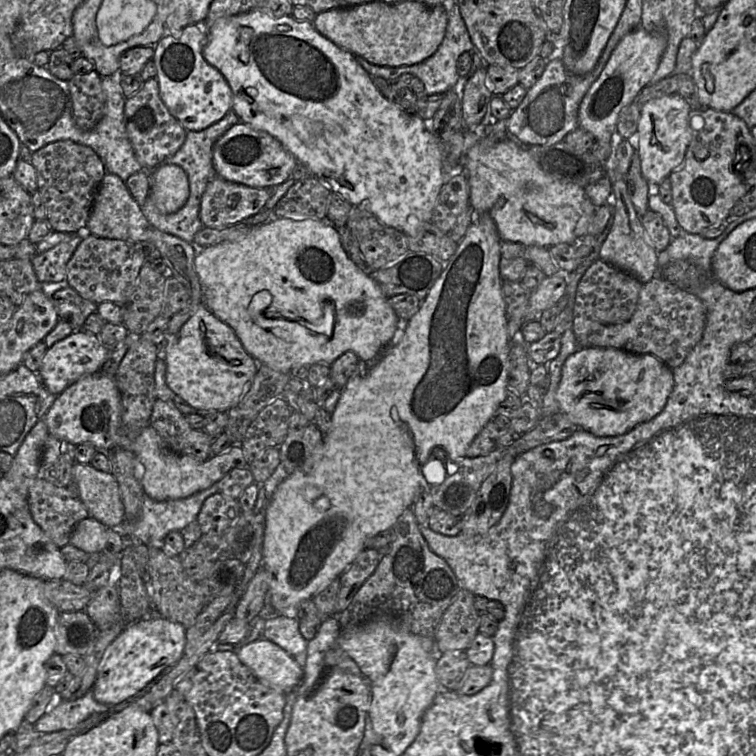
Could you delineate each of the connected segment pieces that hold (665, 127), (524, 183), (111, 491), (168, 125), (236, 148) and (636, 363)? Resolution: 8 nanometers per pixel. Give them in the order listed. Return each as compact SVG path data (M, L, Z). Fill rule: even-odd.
M678 93L651 99L641 104L637 126L639 135L638 155L642 175L648 183L659 185L673 171L681 167L691 141L689 126L689 113L691 110L690 105Z
M478 130L464 132L464 168L469 184L469 204L476 214L487 214L495 223L503 241L523 246L549 248L561 243L574 243L588 233L596 210L588 198L585 188L571 182L562 182L546 174L530 153L519 142L510 137L486 146L478 137Z
M76 462L72 474L79 488L79 499L90 516L107 528L120 527L125 522L125 510L114 476L98 471L90 464Z
M156 78L144 81L140 90L126 99L124 120L136 159L145 171L152 171L165 164L164 161L176 154L185 142L187 131L161 100Z
M239 122L224 133L213 147L213 166L217 176L255 188L277 187L290 179L298 161L273 136Z
M581 347L564 362L556 392L559 412L597 437L627 433L658 415L673 390L673 369L651 354Z

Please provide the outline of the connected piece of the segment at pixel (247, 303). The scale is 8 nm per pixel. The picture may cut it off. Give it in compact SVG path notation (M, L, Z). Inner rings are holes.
M274 218L267 223L254 227L253 230L240 241L223 241L219 244L207 246L195 256L194 267L200 280L203 293L203 304L221 321L229 325L241 341L244 349L258 362L273 370L290 373L293 367L314 363L332 364L339 356L347 351L354 352L359 360L367 362L387 347L395 335L398 316L389 304L380 286L371 278L370 274L358 267L346 253L337 228L328 220L306 218L293 220L289 218ZM325 303L333 305L324 312Z

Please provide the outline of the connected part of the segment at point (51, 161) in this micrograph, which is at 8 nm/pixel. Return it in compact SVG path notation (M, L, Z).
M70 140L49 143L32 153L37 190L46 208L46 221L53 231L76 233L87 228L87 221L106 168L90 147Z

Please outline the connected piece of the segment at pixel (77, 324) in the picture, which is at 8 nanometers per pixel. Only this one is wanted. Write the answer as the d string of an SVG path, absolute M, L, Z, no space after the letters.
M68 285L51 294L59 319L69 323L74 331L81 330L87 317L96 312L97 304L84 299Z

